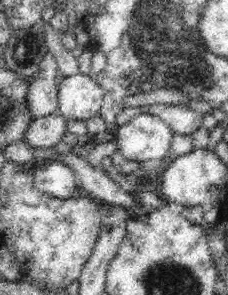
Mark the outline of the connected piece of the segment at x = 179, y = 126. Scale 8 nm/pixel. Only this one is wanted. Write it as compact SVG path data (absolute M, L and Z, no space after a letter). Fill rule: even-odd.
M148 105L125 107L117 116L118 127L128 123L138 115L154 115L168 123L175 134L191 135L202 126L203 117L184 105Z

